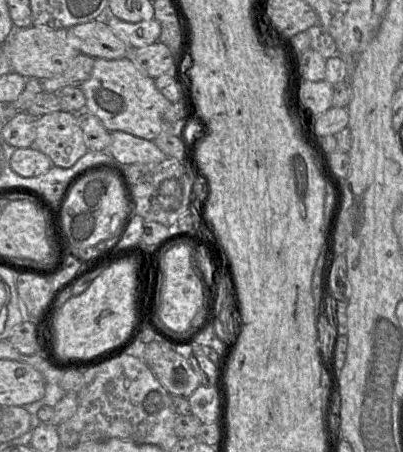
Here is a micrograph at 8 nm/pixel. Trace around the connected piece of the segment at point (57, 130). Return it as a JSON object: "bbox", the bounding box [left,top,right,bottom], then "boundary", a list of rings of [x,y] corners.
{"bbox":[33,111,88,168],"boundary":[[[56,111],[36,118],[33,147],[47,155],[53,166],[69,168],[88,152],[77,113]]]}

